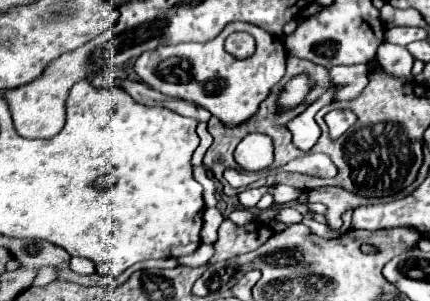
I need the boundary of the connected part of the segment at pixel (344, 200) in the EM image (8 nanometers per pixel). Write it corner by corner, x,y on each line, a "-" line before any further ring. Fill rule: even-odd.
337,186
309,190
307,196
311,202
321,202
327,206
325,220
327,220
327,228
331,228
331,230
339,230
343,226
339,220
339,214
345,210
345,204
349,204
349,198
361,198
361,196
355,196
355,194
351,194
343,188
337,188

